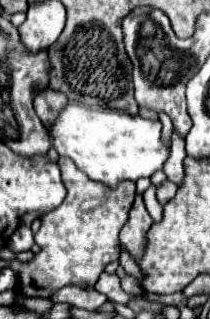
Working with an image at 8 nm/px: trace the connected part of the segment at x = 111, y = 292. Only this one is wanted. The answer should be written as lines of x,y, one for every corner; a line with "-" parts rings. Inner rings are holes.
103,273
101,277
99,277
99,281
95,283
95,289
99,291
99,293
103,293
109,301
113,301
113,303
128,303
133,300
143,300
144,293
139,296
131,296
127,295
123,289
121,289
121,285
119,285
119,277
117,275
109,275
109,273

